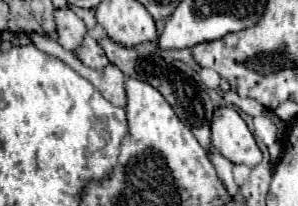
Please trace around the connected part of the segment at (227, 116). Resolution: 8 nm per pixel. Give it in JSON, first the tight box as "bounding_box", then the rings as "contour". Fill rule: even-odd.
{"bounding_box":[211,108,263,166],"contour":[[[217,108],[211,120],[211,144],[233,164],[257,166],[263,158],[251,130],[235,108]]]}

